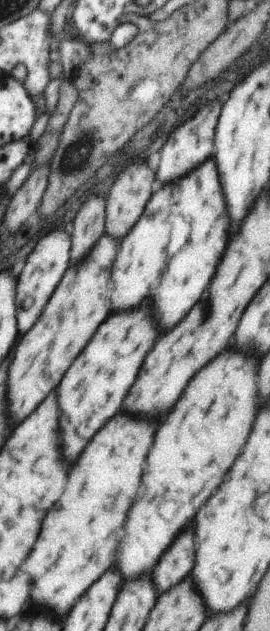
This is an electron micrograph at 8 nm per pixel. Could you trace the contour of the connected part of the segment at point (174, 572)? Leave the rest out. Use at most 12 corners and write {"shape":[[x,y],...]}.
{"shape":[[195,528],[155,568],[155,586],[167,592],[193,568]]}

